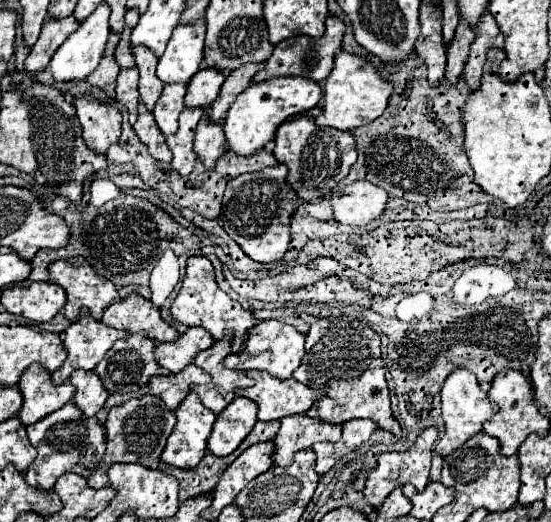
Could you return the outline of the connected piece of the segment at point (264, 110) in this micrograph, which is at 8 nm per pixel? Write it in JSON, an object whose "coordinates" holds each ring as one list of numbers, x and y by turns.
{"coordinates":[[278,76,264,82,254,82,244,90,238,100,230,106,226,120,224,120,224,132,228,148,234,150,240,156,248,156,270,140,274,140,276,128,286,122,294,114,304,114,306,110,314,108,318,100,322,98,322,88,318,82,302,76]]}

